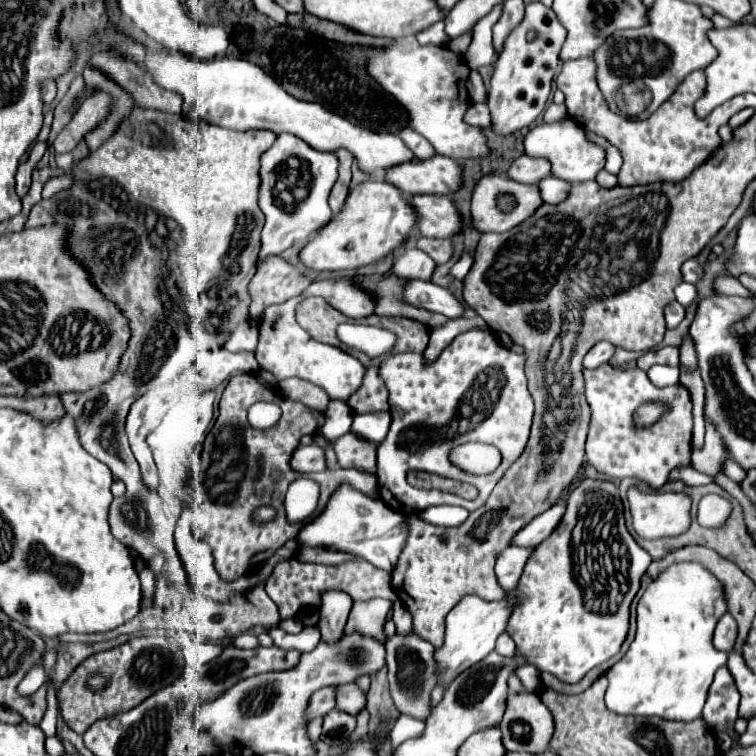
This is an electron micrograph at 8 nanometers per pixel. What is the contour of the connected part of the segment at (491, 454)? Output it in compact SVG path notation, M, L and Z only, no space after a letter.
M463 443L449 453L449 461L467 473L487 475L493 473L501 463L501 453L497 447L487 443Z

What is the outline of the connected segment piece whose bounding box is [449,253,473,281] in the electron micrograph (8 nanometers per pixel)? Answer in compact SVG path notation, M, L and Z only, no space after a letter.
M463 253L461 255L461 259L451 267L451 277L455 277L455 279L459 279L459 281L463 281L465 279L465 275L469 273L469 269L471 269L471 265L473 265L473 257L469 255L469 253Z

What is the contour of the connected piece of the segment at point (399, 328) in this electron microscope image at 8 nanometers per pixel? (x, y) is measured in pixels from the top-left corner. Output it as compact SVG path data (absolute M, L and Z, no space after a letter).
M369 315L369 317L357 319L357 321L391 329L397 335L393 348L394 353L423 353L427 347L427 341L429 341L429 331L425 329L425 325L421 325L417 321L409 321L407 317Z

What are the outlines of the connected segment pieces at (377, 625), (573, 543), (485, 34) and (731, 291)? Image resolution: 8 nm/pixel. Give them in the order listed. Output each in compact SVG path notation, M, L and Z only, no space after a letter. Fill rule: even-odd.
M371 599L371 601L355 601L345 625L345 633L360 633L377 637L381 645L385 645L385 621L391 611L391 601L387 599Z
M585 479L571 493L567 513L559 527L535 549L517 589L509 593L519 605L511 613L507 633L517 643L517 649L527 653L527 661L539 671L547 671L565 683L577 683L587 671L611 659L621 649L629 629L629 605L639 591L639 581L649 563L649 553L635 543L625 527L617 485L611 481Z
M503 3L497 5L489 15L485 15L473 29L473 41L465 53L465 61L471 69L479 69L479 67L489 67L495 65L499 53L493 49L493 37L491 37L491 27L497 23L497 19L501 17Z
M719 277L719 279L715 279L715 289L717 289L717 293L723 293L723 295L751 297L749 289L745 289L735 277Z

